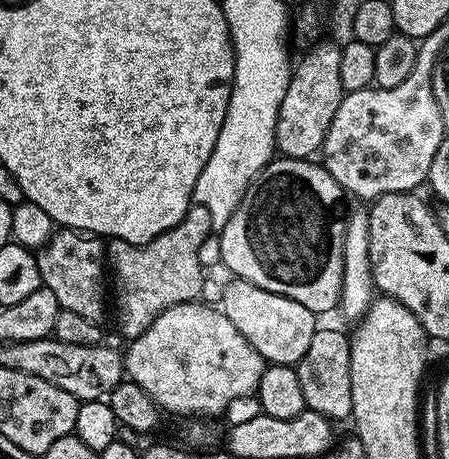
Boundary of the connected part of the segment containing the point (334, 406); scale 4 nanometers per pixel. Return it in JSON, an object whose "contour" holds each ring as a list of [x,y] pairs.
{"contour":[[[319,327],[312,334],[312,342],[308,346],[308,354],[297,365],[300,386],[304,389],[304,402],[307,409],[321,416],[326,416],[332,422],[349,421],[352,416],[352,370],[350,369],[350,336],[338,328]]]}

